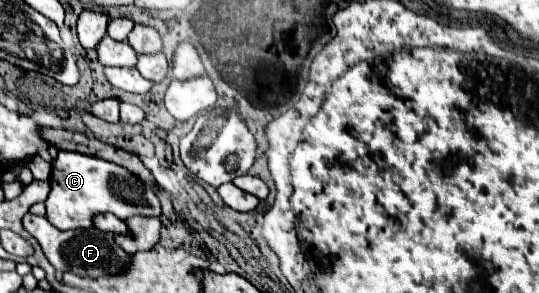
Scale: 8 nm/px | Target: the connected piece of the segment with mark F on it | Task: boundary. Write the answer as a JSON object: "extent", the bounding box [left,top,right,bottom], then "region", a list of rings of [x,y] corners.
{"extent":[22,213,128,277],"region":[[[26,213],[22,219],[24,229],[40,243],[46,259],[56,267],[58,275],[62,271],[72,271],[76,275],[84,277],[100,277],[108,273],[118,273],[124,269],[124,261],[128,261],[128,255],[110,239],[108,233],[102,233],[98,229],[76,229],[76,231],[60,231],[52,223],[46,221],[46,217]]]}

